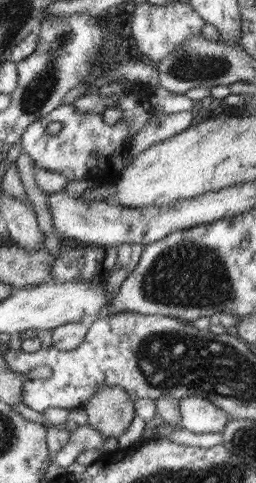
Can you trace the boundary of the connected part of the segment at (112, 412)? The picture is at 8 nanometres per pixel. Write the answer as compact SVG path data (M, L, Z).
M106 386L92 394L83 410L93 429L107 439L118 439L137 415L134 401L122 387Z

